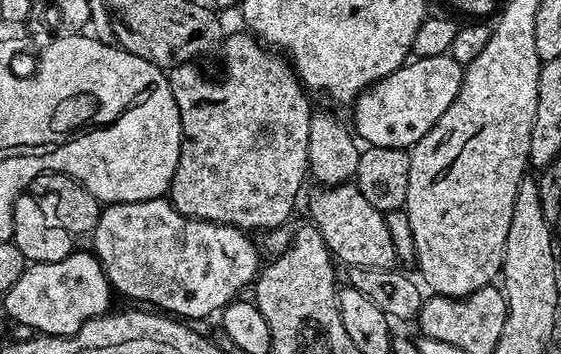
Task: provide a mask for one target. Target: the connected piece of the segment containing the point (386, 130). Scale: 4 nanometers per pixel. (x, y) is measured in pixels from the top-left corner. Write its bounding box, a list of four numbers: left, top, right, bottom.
[351,53,464,150]

